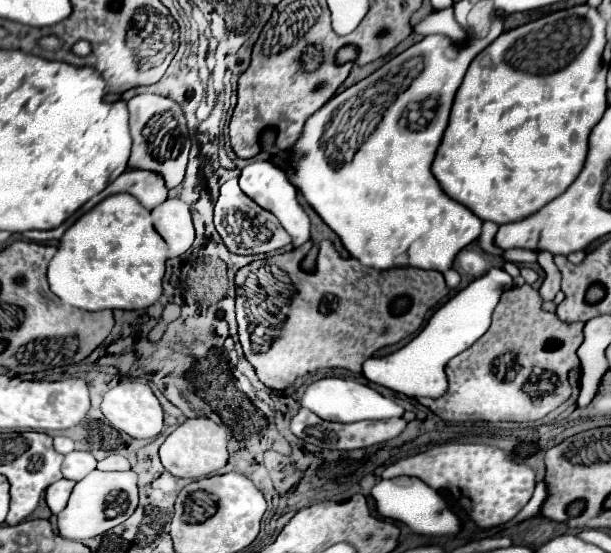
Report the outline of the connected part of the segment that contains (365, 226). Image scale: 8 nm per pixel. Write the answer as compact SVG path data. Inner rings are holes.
M494 16L491 29L489 29L489 33L487 33L487 37L483 37L483 39L471 39L471 41L469 41L467 45L457 45L457 43L453 43L453 39L449 39L447 35L429 35L429 37L425 37L425 39L423 39L423 41L419 41L417 45L409 47L409 49L407 49L407 53L403 51L403 53L401 53L401 57L403 57L403 59L399 59L399 55L397 55L397 57L393 57L393 59L391 59L391 61L387 61L387 63L385 63L383 67L379 67L379 69L377 69L375 73L371 73L369 77L365 77L363 81L359 81L359 83L351 85L349 89L345 89L343 93L339 93L339 95L331 97L331 105L333 105L333 125L331 125L331 129L329 129L329 133L331 133L331 135L327 133L327 129L325 129L325 127L309 127L309 129L307 129L307 121L305 121L305 129L303 129L301 137L297 139L297 143L295 143L295 145L291 145L291 149L289 149L289 159L287 159L287 169L285 169L285 175L287 175L289 183L291 183L291 185L293 185L293 187L295 187L295 189L297 189L297 191L299 191L299 193L301 193L301 195L305 197L305 201L307 201L307 203L309 203L309 205L311 205L311 207L315 209L315 213L317 213L317 215L319 215L319 217L321 217L321 219L323 219L323 221L325 221L325 223L327 223L327 225L329 225L329 227L331 227L331 229L333 229L333 231L335 231L335 233L339 235L339 239L341 239L343 247L345 247L345 249L347 249L347 251L349 251L349 253L351 253L351 255L353 255L355 259L359 259L359 261L361 261L363 265L367 265L367 267L375 267L375 269L377 270L388 270L391 269L391 267L409 266L417 267L417 269L435 270L444 273L452 267L453 261L455 261L455 255L457 255L457 253L459 253L459 251L461 251L463 247L467 247L467 245L471 245L473 241L477 241L477 237L481 235L481 225L483 225L483 221L481 221L481 219L479 219L477 215L473 215L473 211L469 211L469 209L467 209L465 205L461 205L461 203L457 203L457 201L449 199L449 197L447 197L447 195L445 195L445 193L441 191L441 187L439 187L437 179L435 179L435 177L433 177L433 173L431 173L431 161L433 161L433 157L435 157L435 151L437 151L437 147L439 147L439 143L441 143L443 131L445 131L445 127L447 127L447 121L449 121L449 109L451 109L451 103L453 103L455 91L459 89L459 85L461 85L461 81L463 81L463 75L465 75L465 71L467 71L467 67L469 67L471 59L473 59L473 57L475 57L477 53L481 53L481 51L483 51L483 49L485 49L485 47L487 47L487 45L489 45L489 43L491 43L493 39L497 39L497 37L499 37L499 35L503 33L503 21L505 21L505 17ZM407 79L409 79L409 83L411 83L411 81L413 81L413 83L411 83L411 85L409 85L409 87L407 87L407 89L403 91L403 87L405 87L405 81L407 81ZM393 87L401 87L401 91L403 91L403 93L399 93L399 95L397 95L397 99L395 99L395 101L393 101L393 103L389 105L389 97L391 97L391 89L393 89ZM381 115L383 115L383 121L381 121L381 123L377 125L377 129L375 129L375 131L373 131L373 133L369 135L369 131L371 131L371 125L373 125L373 121L375 121L375 119L379 119Z

